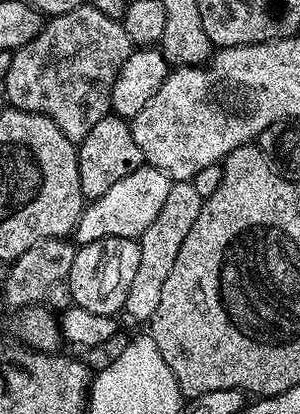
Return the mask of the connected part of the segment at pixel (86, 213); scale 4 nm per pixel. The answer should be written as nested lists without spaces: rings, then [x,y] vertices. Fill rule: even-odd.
[[[146,163],[140,165],[129,175],[125,175],[125,179],[113,183],[113,187],[105,191],[105,195],[94,198],[84,208],[73,230],[74,244],[76,246],[88,245],[106,237],[134,237],[136,239],[142,237],[145,227],[149,227],[149,223],[153,223],[153,219],[157,219],[158,213],[161,212],[161,206],[169,196],[172,184],[172,178],[160,169],[155,169]]]

